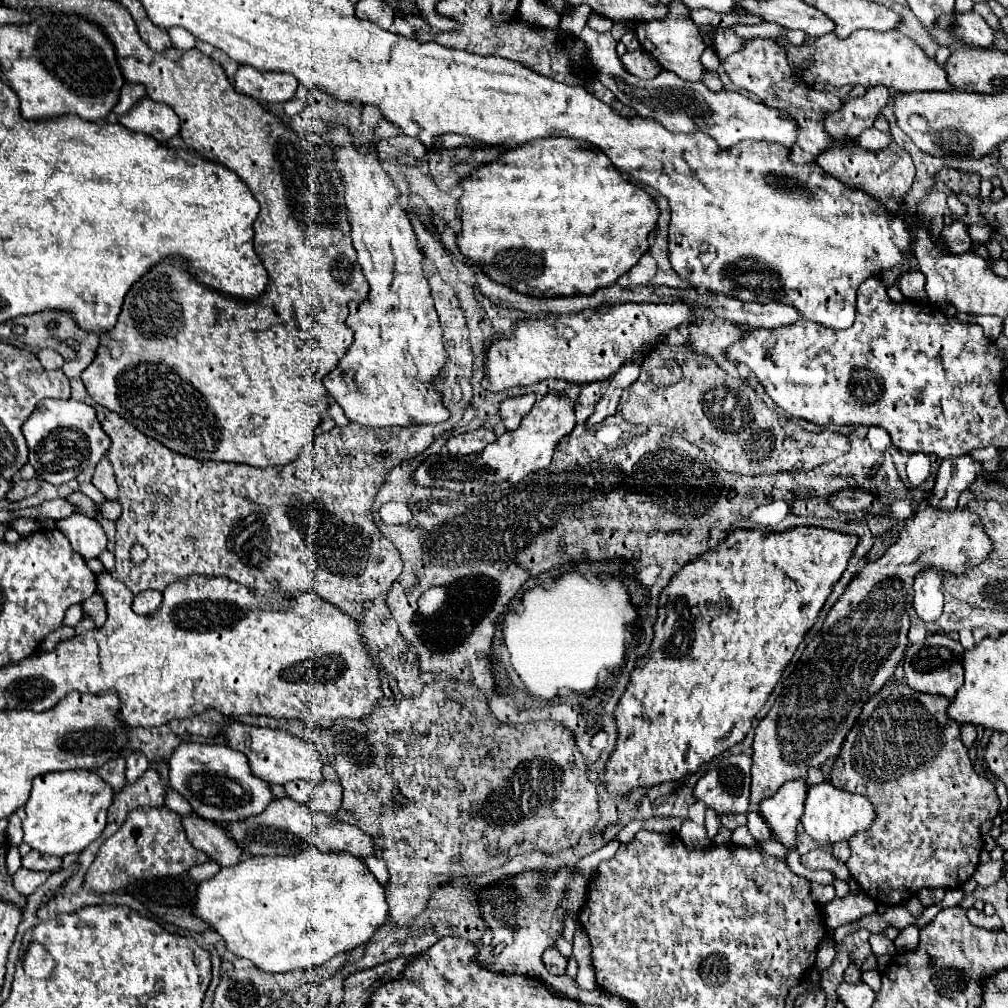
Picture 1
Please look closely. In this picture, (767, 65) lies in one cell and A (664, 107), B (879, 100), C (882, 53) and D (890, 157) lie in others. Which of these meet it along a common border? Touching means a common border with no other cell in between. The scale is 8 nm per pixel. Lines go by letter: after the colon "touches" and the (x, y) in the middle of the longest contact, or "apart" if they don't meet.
A: touches (786, 113)
B: touches (828, 130)
C: touches (783, 52)
D: touches (828, 149)

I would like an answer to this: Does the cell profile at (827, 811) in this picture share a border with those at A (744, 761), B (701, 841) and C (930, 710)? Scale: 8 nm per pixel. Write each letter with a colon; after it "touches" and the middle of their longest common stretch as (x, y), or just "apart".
A: apart
B: apart
C: touches (862, 795)

